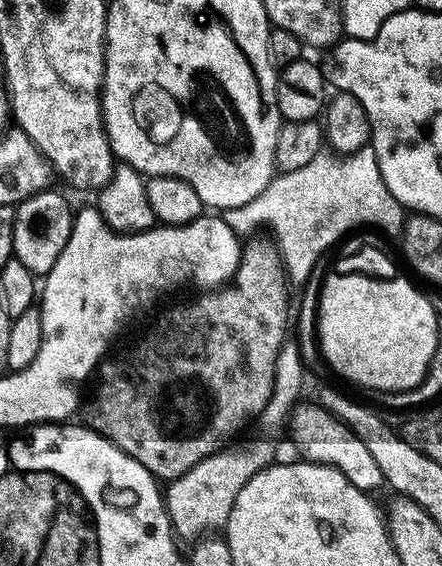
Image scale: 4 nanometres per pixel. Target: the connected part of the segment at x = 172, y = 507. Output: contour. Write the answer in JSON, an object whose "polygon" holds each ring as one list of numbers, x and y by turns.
{"polygon":[[270,450,224,451,212,453,204,460,200,460,192,468,188,468,188,472,173,479,167,485,170,487,165,487,166,515,170,517,170,525,179,539,194,540,207,532,217,531,214,530,217,526,218,529,225,527,232,512,232,504,236,504,240,488,244,488,244,484,248,484,252,476,256,476,275,461]]}

